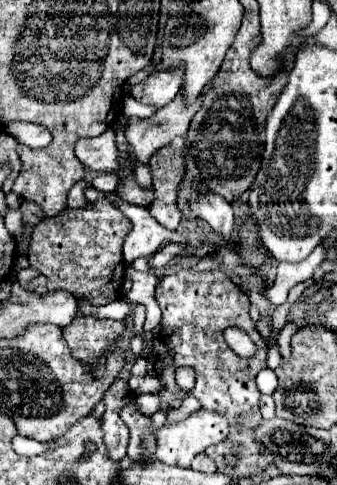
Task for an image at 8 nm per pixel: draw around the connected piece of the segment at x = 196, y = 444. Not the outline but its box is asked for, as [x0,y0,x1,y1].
[156,410,228,468]

